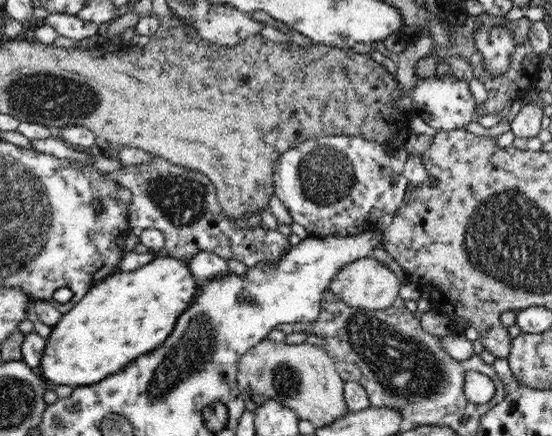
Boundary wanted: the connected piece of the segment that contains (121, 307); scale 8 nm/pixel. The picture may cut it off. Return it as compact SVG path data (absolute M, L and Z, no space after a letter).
M162 253L154 261L136 271L117 271L95 282L82 299L62 314L60 321L51 328L39 363L41 376L52 387L80 387L98 383L104 377L124 369L124 365L134 361L138 355L150 353L164 343L168 333L174 329L180 313L192 303L198 288L199 282L192 277L187 260L178 260Z

